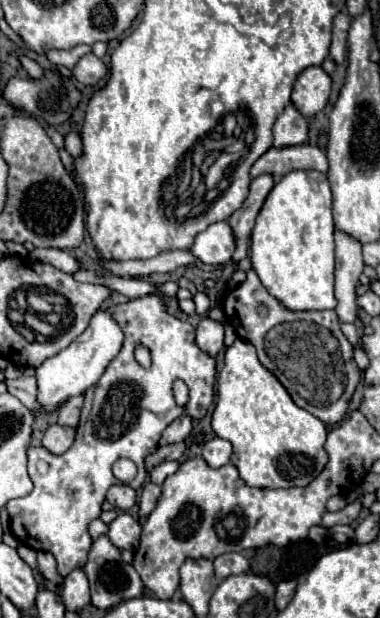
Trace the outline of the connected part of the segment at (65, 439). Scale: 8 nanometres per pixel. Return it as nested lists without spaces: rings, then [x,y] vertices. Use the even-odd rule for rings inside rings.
[[[52,424],[44,432],[42,446],[48,448],[52,454],[64,454],[72,446],[72,442],[74,442],[74,434],[76,434],[76,430],[70,428],[70,426]]]

